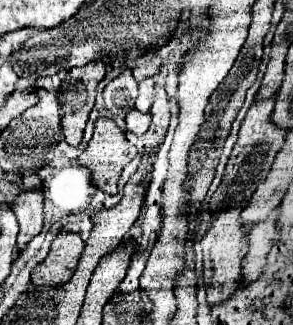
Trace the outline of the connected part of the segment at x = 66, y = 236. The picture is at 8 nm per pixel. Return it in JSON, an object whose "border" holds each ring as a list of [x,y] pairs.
{"border":[[[60,232],[50,244],[50,252],[44,262],[32,270],[32,282],[36,286],[58,286],[68,282],[76,270],[78,258],[84,250],[84,240],[76,232]]]}

